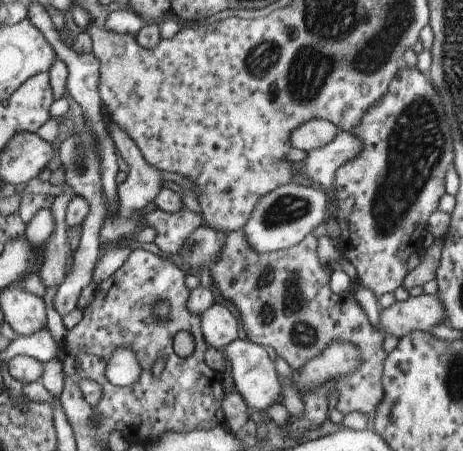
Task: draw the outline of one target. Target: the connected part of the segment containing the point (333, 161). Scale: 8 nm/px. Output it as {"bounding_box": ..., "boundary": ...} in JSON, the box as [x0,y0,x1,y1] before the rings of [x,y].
{"bounding_box":[302,131,361,207],"boundary":[[[339,131],[327,145],[309,150],[305,160],[302,161],[304,176],[317,183],[317,186],[320,183],[326,191],[329,207],[332,203],[331,191],[334,189],[335,170],[358,156],[361,148],[361,140],[355,134]]]}

